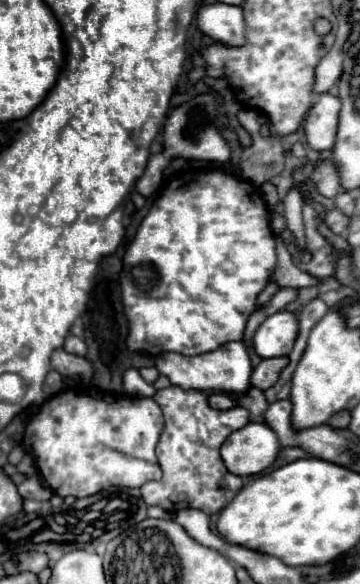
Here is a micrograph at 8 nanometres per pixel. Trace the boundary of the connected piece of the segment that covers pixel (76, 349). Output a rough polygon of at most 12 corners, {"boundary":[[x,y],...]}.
{"boundary":[[68,335],[64,349],[72,355],[85,356],[87,346],[74,335]]}

